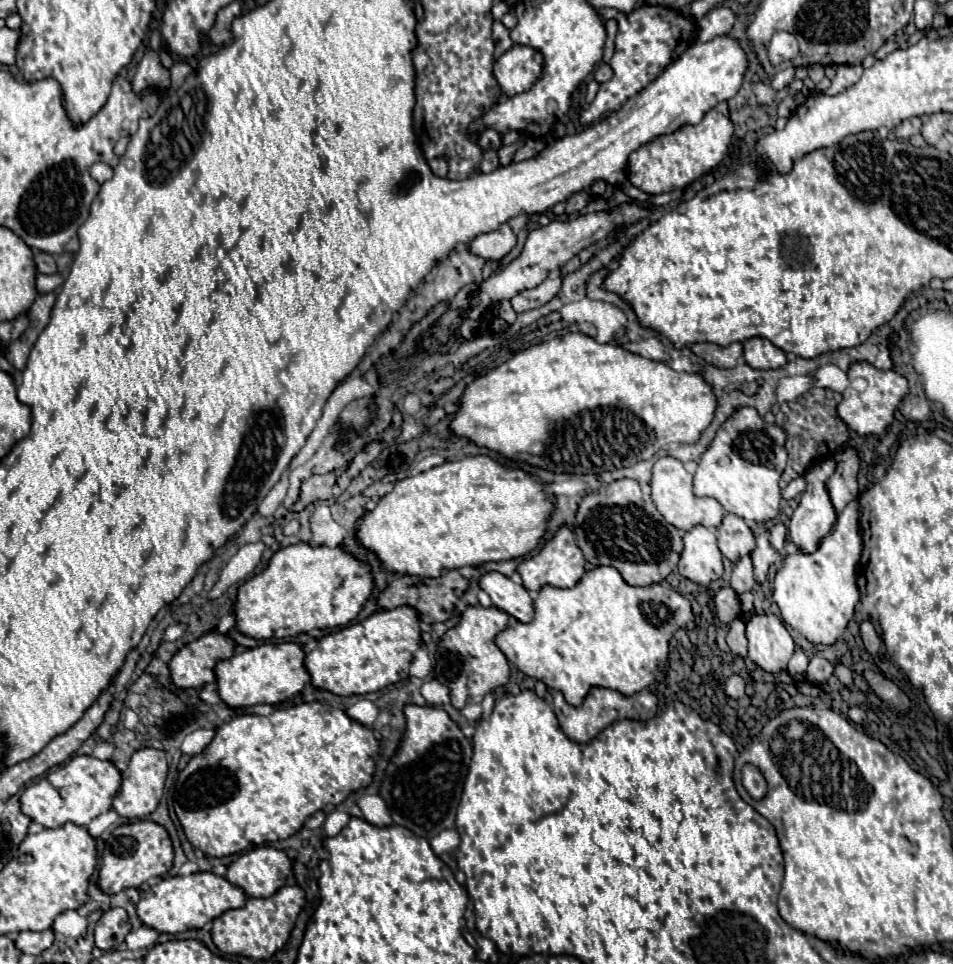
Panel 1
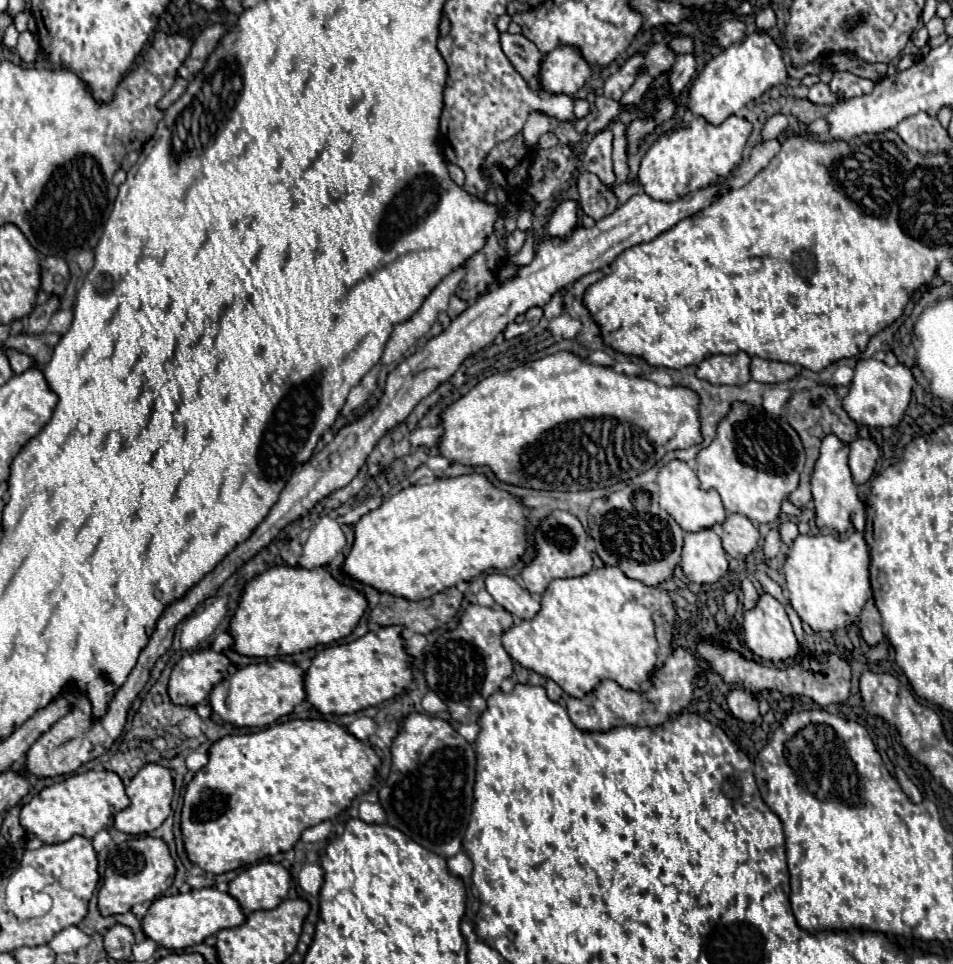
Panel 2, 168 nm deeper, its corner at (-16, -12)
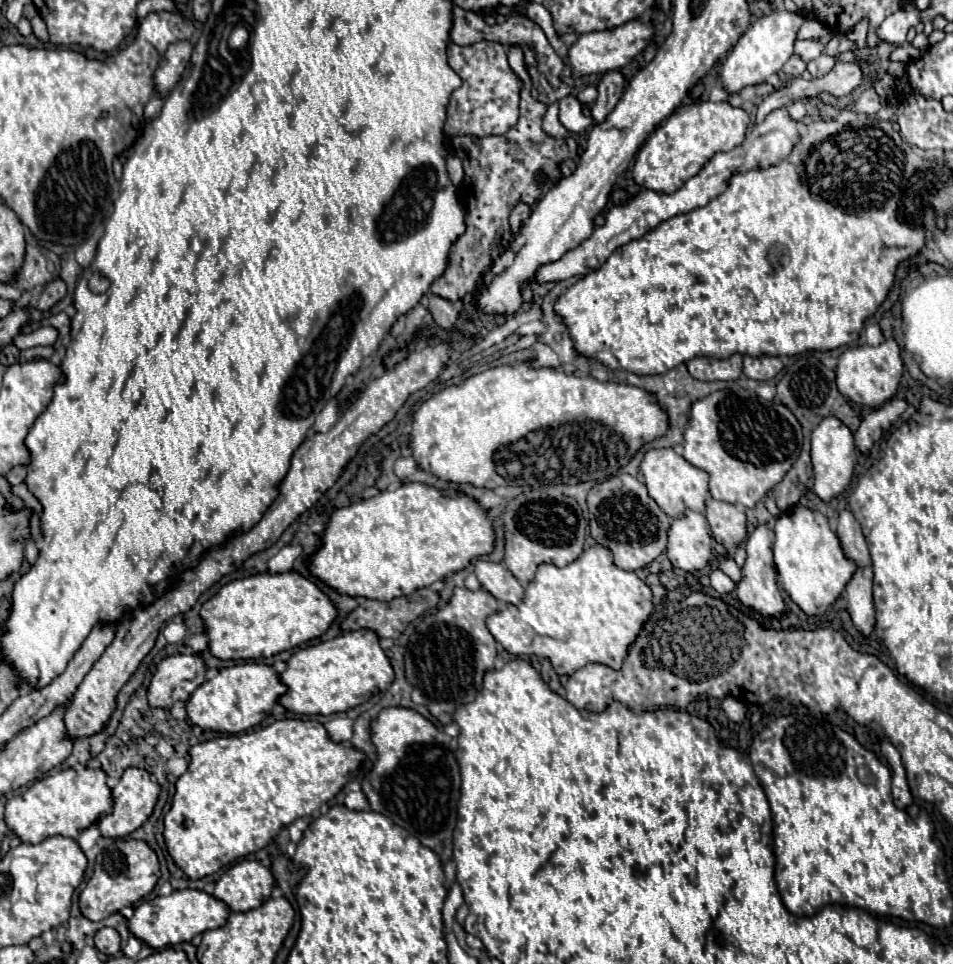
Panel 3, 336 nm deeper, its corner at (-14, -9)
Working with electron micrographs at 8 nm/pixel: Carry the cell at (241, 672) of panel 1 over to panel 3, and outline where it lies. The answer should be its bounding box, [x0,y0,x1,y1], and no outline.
[188,663,288,733]

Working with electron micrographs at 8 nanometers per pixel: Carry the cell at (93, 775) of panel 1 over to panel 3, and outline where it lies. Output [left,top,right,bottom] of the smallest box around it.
[6,769,114,843]

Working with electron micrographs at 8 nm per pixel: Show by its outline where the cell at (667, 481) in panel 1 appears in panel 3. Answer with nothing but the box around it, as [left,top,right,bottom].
[640,449,710,519]

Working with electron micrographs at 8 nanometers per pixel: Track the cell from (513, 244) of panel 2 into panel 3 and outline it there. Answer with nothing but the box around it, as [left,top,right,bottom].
[510,203,530,235]

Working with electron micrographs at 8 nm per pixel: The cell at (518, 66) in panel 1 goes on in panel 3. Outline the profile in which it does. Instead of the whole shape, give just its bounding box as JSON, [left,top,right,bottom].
[566,21,654,77]

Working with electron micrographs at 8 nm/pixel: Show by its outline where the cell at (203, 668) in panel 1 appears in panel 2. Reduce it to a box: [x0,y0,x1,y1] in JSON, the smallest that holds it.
[168,650,230,706]

